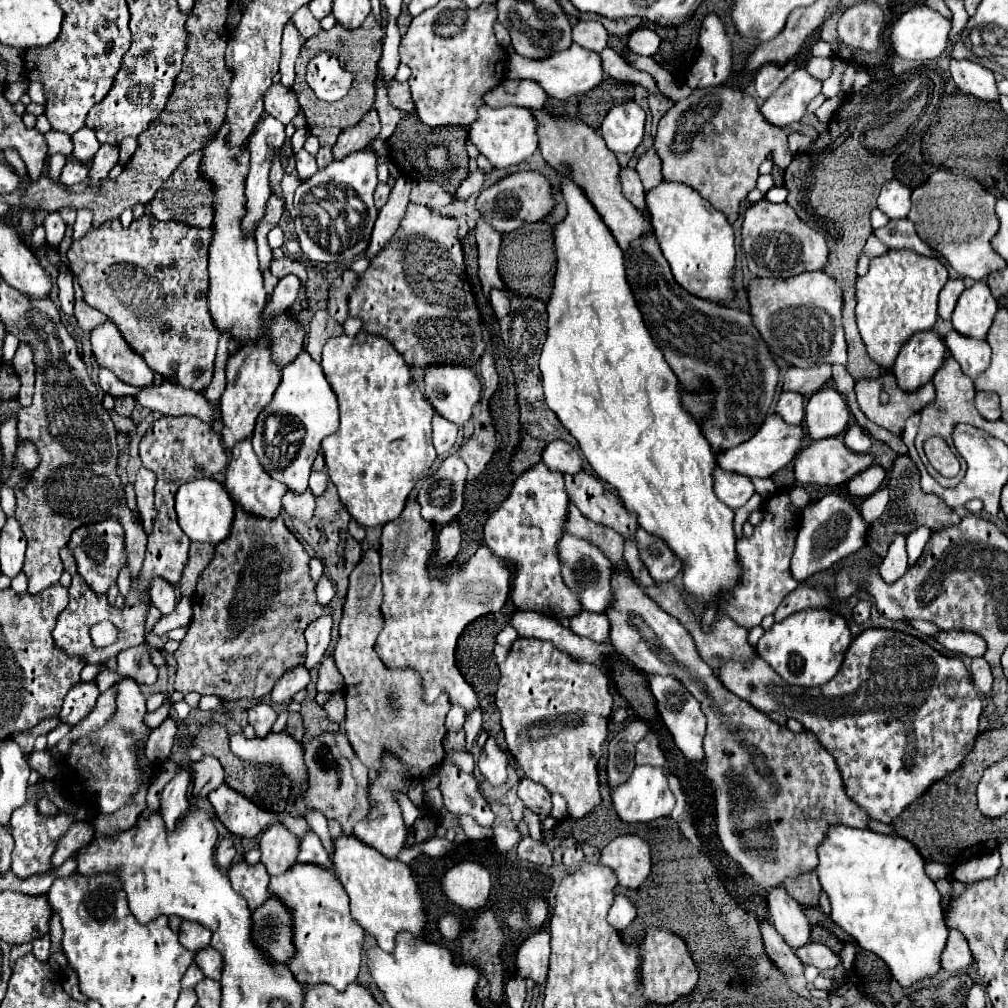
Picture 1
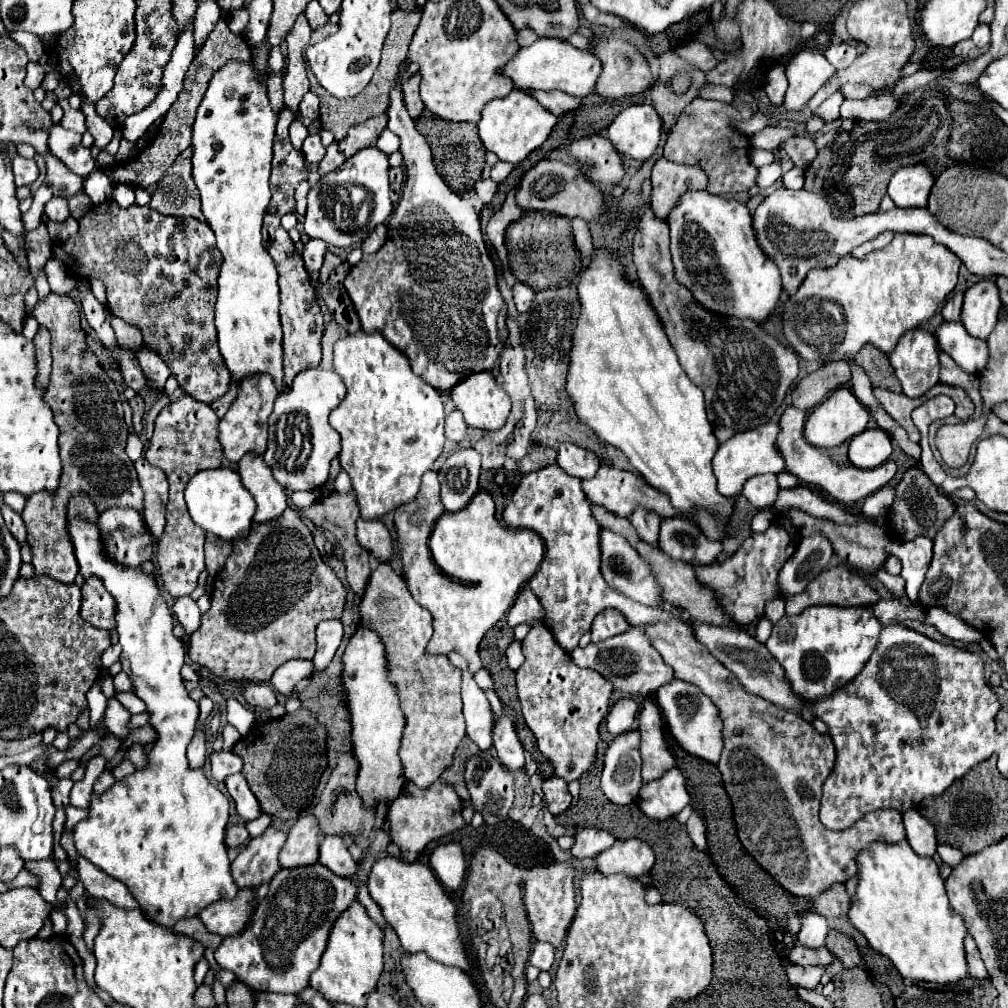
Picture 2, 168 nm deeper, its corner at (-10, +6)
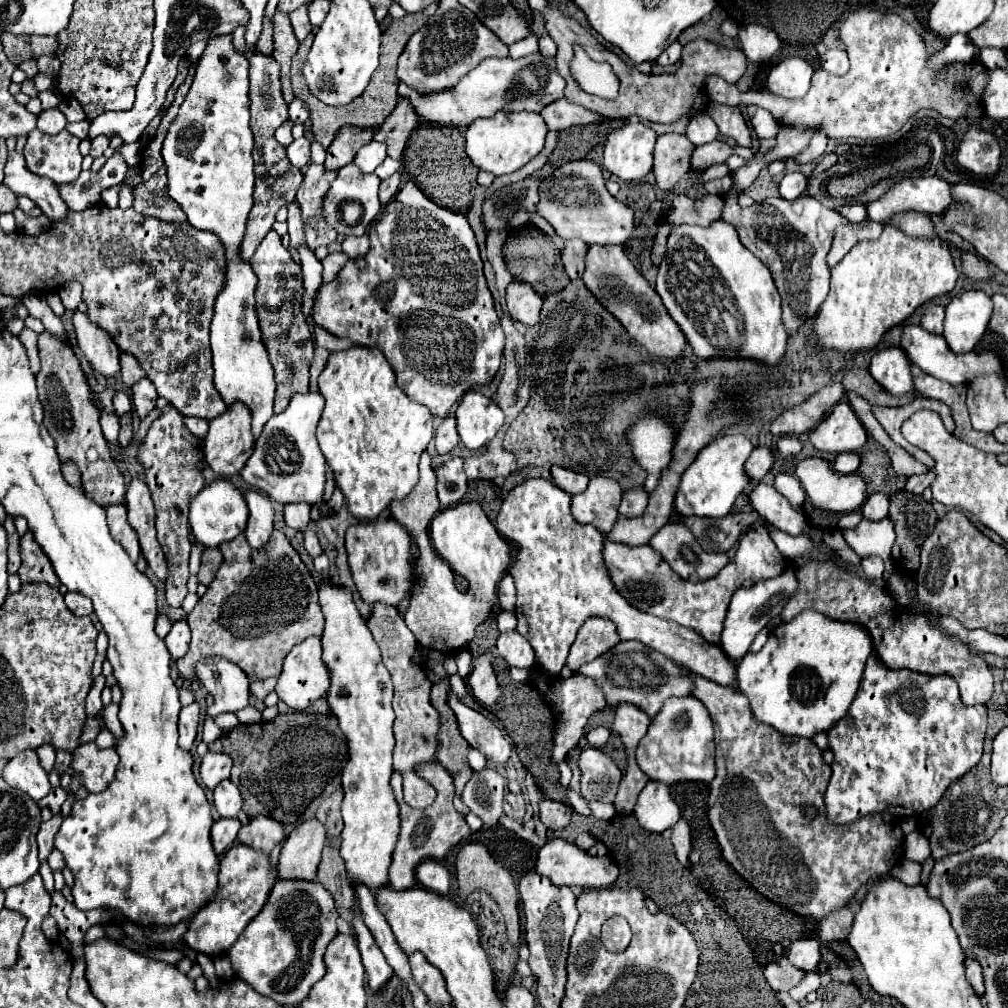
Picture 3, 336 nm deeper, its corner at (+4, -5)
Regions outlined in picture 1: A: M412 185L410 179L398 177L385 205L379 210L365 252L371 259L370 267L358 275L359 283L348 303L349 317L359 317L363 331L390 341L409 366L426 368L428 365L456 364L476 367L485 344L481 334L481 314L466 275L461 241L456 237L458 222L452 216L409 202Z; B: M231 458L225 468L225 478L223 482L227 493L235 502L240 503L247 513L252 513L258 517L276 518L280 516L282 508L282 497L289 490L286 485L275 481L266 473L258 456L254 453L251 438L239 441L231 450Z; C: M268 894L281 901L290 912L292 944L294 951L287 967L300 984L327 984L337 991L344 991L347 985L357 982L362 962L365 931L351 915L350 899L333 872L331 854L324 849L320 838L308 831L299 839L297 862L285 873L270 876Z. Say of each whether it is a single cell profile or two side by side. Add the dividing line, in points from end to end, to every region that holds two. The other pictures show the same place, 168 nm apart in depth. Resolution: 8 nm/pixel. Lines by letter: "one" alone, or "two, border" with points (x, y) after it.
A: two, border (409, 202), (395, 232), (388, 242), (370, 258)
B: one
C: two, border (297, 862), (315, 863), (332, 870)

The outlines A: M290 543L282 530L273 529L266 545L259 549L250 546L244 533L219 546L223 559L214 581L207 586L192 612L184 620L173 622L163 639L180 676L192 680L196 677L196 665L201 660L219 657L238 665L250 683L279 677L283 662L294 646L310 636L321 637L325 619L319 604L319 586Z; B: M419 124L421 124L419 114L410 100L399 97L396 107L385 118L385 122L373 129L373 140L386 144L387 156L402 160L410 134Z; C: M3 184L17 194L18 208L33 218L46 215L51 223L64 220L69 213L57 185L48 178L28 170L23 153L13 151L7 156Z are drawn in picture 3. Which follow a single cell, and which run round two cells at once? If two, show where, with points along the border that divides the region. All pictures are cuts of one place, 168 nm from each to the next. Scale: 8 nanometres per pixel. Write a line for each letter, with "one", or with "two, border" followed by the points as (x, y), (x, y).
A: two, border (185, 619), (190, 628), (189, 646), (173, 662)
B: one
C: two, border (17, 196), (29, 197), (42, 210), (43, 214)

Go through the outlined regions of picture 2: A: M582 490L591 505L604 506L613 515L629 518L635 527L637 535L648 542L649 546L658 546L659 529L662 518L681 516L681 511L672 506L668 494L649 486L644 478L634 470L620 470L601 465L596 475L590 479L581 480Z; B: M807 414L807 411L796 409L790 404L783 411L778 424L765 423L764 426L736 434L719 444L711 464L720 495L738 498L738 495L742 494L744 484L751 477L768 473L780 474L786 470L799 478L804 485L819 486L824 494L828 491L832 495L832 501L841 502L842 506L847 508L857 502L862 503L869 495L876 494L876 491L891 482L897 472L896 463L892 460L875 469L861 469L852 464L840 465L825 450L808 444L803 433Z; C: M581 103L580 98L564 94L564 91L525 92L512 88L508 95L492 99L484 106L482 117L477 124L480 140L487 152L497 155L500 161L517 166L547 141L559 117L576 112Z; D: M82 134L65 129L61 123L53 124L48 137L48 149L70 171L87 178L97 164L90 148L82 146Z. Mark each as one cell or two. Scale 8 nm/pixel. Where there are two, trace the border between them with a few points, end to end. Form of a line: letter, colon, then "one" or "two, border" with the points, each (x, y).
A: two, border (629, 517), (639, 505), (643, 505), (661, 518)
B: two, border (778, 424), (778, 433), (774, 446), (783, 458), (785, 469)
C: two, border (528, 93), (543, 106), (558, 118)
D: one

